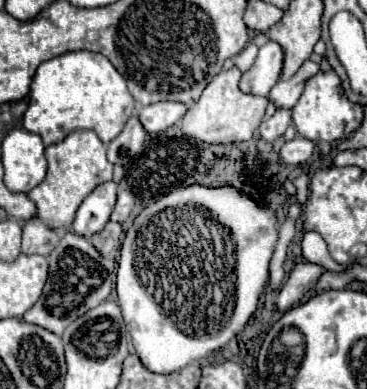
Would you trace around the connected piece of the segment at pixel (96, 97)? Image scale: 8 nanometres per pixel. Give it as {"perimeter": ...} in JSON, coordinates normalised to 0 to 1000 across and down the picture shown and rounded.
{"perimeter":[[[213,129],[153,144],[104,175],[65,293],[65,329],[104,344],[125,375],[174,360],[196,334],[256,334],[294,370],[322,350],[360,288],[365,252],[300,154],[262,134]]]}

